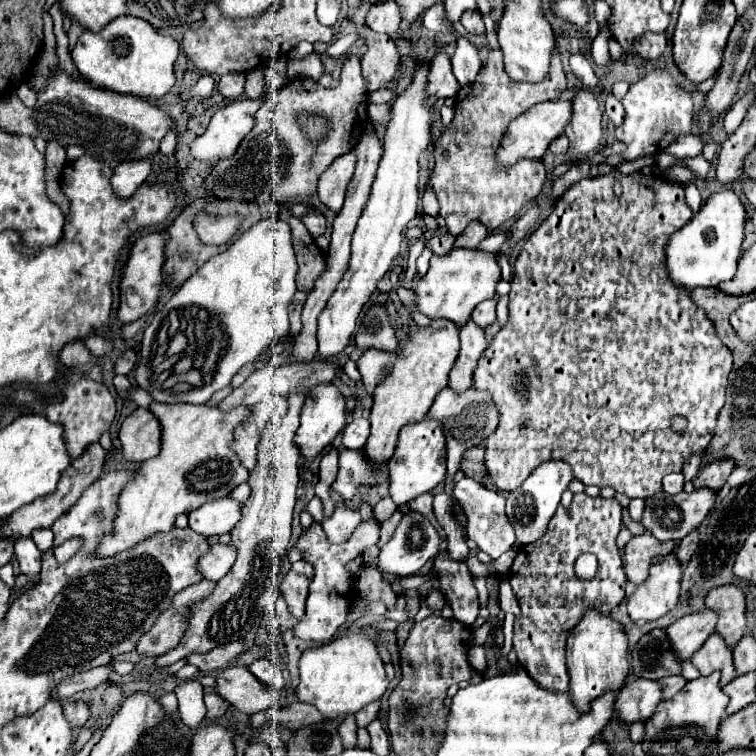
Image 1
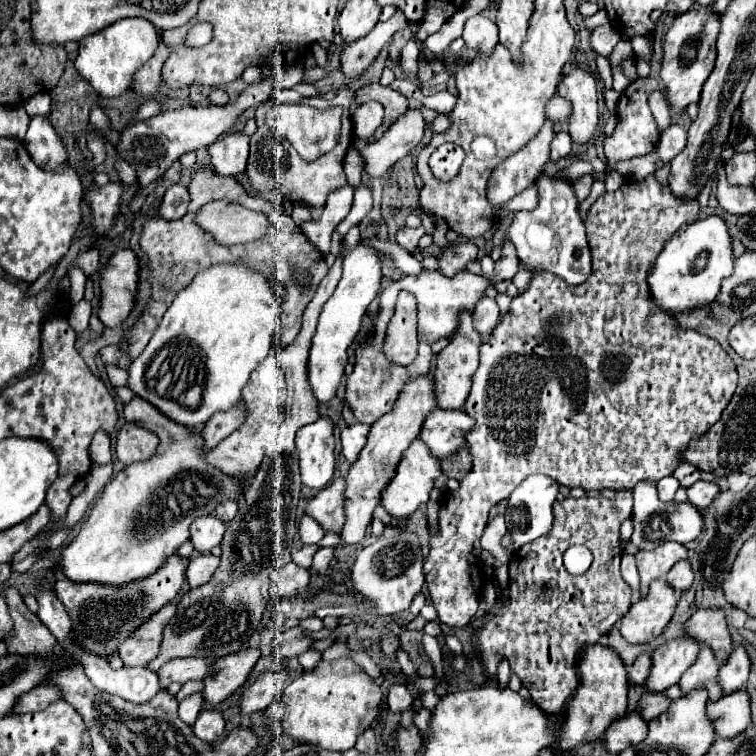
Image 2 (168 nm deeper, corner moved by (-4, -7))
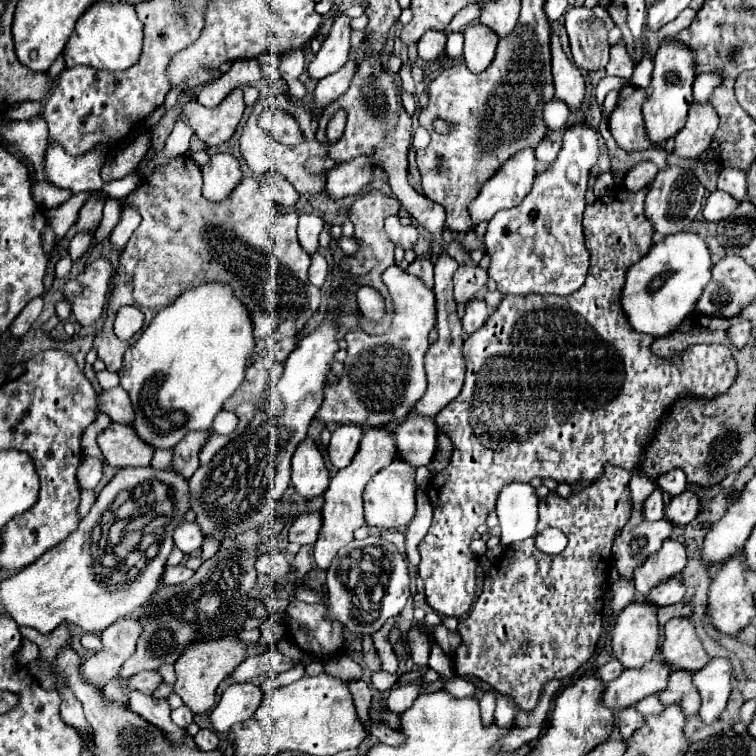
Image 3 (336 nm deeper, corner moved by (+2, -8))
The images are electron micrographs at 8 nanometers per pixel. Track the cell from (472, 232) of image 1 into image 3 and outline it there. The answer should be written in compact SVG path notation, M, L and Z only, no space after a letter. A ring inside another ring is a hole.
M416 258L416 260L408 266L406 272L420 276L420 278L424 280L424 284L428 284L428 288L432 288L432 284L434 284L434 264L432 264L428 258Z

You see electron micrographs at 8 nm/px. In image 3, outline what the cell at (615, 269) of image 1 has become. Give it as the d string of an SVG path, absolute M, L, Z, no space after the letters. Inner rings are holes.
M618 188L610 194L606 194L604 198L598 198L596 202L588 204L584 210L584 234L586 234L586 248L590 252L590 256L594 256L594 262L590 262L590 270L584 282L584 288L580 288L580 292L574 292L572 296L566 298L558 298L558 296L540 296L540 294L528 294L528 296L504 296L504 300L500 302L498 310L488 318L486 326L480 328L478 332L474 332L472 336L468 336L468 340L464 342L464 356L466 356L466 382L462 392L458 394L456 400L452 400L444 410L438 412L438 416L434 418L438 428L442 432L446 432L454 444L454 452L450 458L448 468L444 468L442 472L438 472L434 476L434 484L432 484L432 504L434 504L434 518L432 518L432 526L428 530L428 534L424 536L424 540L418 544L418 552L420 552L420 566L418 566L418 574L424 580L424 590L426 590L426 602L430 604L430 608L438 614L438 616L454 616L454 618L462 618L464 614L468 614L468 610L472 608L475 600L476 587L476 566L478 560L476 556L470 552L470 542L478 530L478 526L486 524L488 514L494 510L496 506L496 498L498 492L510 484L510 482L530 482L532 478L554 478L556 482L566 482L566 484L578 484L584 480L598 480L600 476L604 476L606 466L614 466L614 468L624 468L624 470L638 470L646 448L650 446L658 426L662 424L662 420L666 418L666 414L672 410L676 400L682 400L686 396L694 396L694 398L716 398L728 392L728 388L732 386L734 378L736 378L736 362L730 354L728 346L722 344L708 344L708 346L692 346L676 356L670 358L660 358L656 354L652 354L650 346L654 342L652 336L644 336L640 332L636 332L630 322L628 316L622 310L622 302L620 302L620 294L624 288L624 280L626 280L626 272L632 264L636 264L642 256L648 254L648 250L652 248L652 236L654 236L654 228L652 222L646 218L644 214L644 200L648 196L648 188L642 188L638 192L630 192L624 188Z

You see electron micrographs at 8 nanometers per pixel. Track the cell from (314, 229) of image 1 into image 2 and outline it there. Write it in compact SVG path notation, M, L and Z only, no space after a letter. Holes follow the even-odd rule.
M296 201L296 203L294 203L294 209L292 209L292 219L294 219L294 223L300 227L304 221L312 219L312 215L310 215L310 211L308 211L304 205L298 205L298 201Z

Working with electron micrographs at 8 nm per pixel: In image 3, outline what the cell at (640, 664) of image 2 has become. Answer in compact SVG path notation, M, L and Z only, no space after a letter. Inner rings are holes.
M612 658L608 664L600 666L596 674L598 674L600 680L604 680L604 682L612 682L612 680L616 680L624 670L626 670L626 668L624 668L616 658Z

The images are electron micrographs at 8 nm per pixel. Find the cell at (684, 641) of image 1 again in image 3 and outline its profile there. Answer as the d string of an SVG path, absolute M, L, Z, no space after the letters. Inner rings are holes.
M656 656L656 660L652 658L642 668L630 668L618 680L608 682L602 700L612 710L634 706L642 698L662 692L668 684L670 674L672 674L670 664L658 660Z

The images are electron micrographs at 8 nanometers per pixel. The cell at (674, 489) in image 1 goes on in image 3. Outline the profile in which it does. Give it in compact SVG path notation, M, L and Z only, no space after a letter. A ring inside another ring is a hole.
M656 488L648 500L644 502L644 516L648 520L660 520L664 516L664 502L662 502L662 488Z

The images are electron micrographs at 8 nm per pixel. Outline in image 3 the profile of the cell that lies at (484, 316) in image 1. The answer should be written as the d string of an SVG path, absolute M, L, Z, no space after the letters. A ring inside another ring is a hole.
M474 298L466 304L466 314L462 318L462 326L464 326L464 332L466 334L474 334L476 330L480 330L486 320L488 320L488 306L482 298Z

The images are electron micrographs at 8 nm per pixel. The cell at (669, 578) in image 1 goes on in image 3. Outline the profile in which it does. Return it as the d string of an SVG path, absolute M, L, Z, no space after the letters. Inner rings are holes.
M632 602L616 618L612 654L626 668L640 668L658 652L658 608L652 602Z

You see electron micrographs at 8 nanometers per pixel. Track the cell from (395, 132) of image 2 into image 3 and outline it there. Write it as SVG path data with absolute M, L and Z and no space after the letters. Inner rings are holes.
M356 156L332 168L326 176L326 192L330 198L338 200L360 192L372 180L372 172L376 168L372 162L372 156Z

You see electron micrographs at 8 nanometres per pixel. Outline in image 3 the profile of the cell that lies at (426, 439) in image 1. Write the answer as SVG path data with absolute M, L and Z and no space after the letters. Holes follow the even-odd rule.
M400 456L394 458L394 462L380 470L368 484L364 492L364 514L366 514L366 524L368 526L378 526L378 528L396 528L404 530L416 510L416 482L414 482L414 466L410 466L406 460L400 460Z

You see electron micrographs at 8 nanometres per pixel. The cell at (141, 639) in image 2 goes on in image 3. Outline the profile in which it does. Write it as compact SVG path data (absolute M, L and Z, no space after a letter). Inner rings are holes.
M120 618L116 624L110 624L102 630L104 650L100 654L88 656L82 662L84 678L90 684L104 686L110 678L116 678L122 664L136 652L136 642L144 632L142 622L138 618Z

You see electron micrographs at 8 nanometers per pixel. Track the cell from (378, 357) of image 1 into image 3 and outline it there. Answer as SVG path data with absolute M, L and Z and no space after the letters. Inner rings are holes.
M396 264L384 272L384 284L394 300L392 328L384 336L348 332L348 358L338 384L326 388L324 404L316 414L322 422L352 422L374 428L404 420L420 396L426 392L424 356L428 334L436 326L436 294L418 276L410 276ZM386 344L386 346L384 346Z

